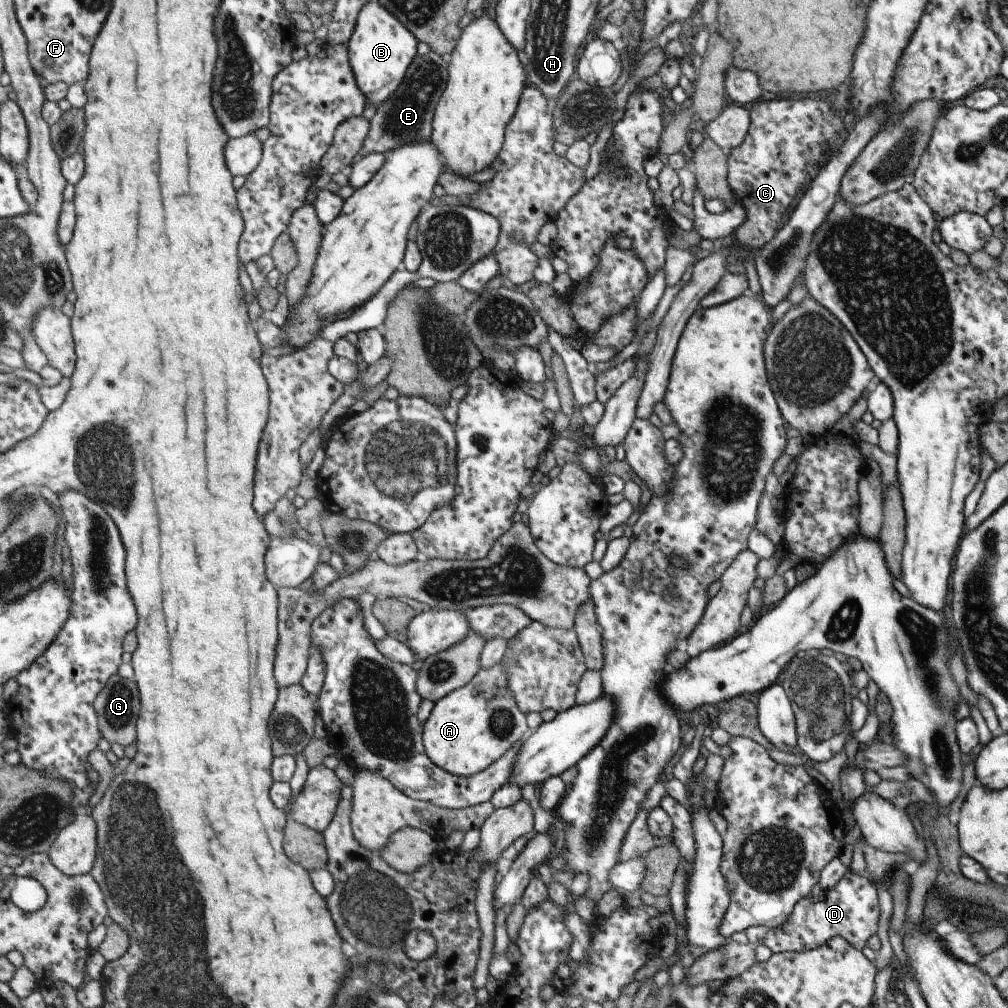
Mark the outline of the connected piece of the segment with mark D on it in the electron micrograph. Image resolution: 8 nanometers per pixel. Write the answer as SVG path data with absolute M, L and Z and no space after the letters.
M849 870L833 888L824 890L821 897L805 897L793 906L787 920L780 928L751 927L744 930L748 944L767 946L772 954L791 951L798 953L823 945L833 937L843 937L857 950L863 950L865 941L877 932L879 906L874 886L864 877Z

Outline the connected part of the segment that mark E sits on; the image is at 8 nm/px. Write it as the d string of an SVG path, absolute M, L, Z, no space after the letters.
M433 50L426 55L419 55L407 71L403 84L383 101L370 120L370 132L357 160L371 153L383 153L406 147L413 141L429 141L434 129L435 109L444 95L449 80L449 59Z

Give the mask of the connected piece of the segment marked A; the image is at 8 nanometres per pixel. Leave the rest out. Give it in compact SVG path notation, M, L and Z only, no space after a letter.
M501 663L482 668L473 681L458 688L436 702L431 716L424 724L425 752L437 766L460 777L470 777L495 764L517 741L525 739L531 732L527 727L527 716L516 701L508 684L508 668Z

